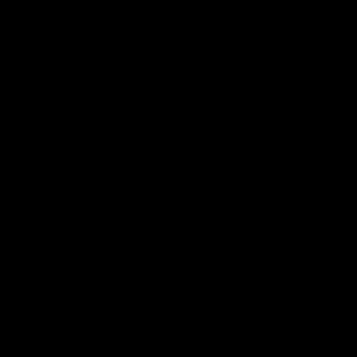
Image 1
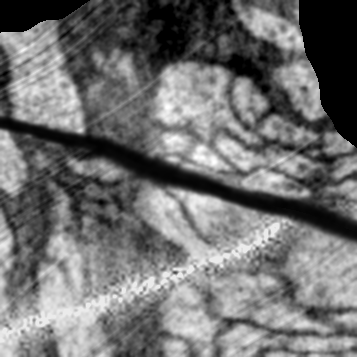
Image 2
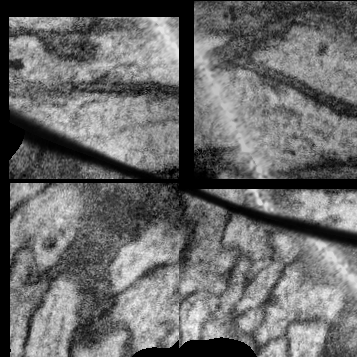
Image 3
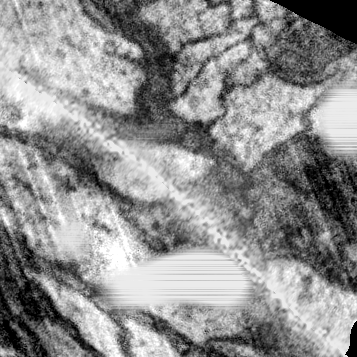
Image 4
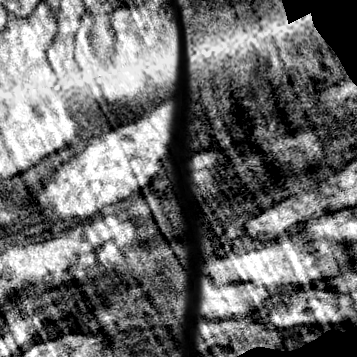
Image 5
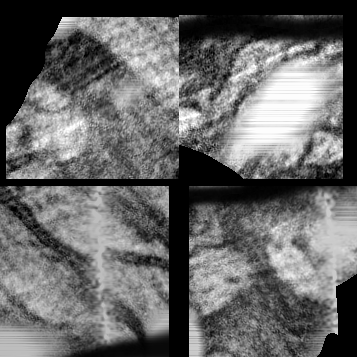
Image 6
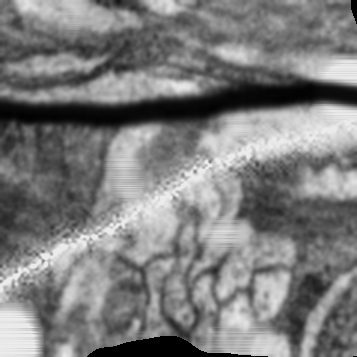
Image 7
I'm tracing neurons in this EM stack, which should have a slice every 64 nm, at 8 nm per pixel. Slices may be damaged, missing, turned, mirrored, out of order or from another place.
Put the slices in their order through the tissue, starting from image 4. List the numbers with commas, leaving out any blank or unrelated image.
4, 5, 7, 3, 6, 2

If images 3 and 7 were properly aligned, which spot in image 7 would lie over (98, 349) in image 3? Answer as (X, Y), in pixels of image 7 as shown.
(63, 325)

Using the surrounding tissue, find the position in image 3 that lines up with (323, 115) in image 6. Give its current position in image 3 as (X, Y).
(291, 309)

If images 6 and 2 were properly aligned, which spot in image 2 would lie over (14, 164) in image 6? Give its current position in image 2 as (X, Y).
(264, 329)

